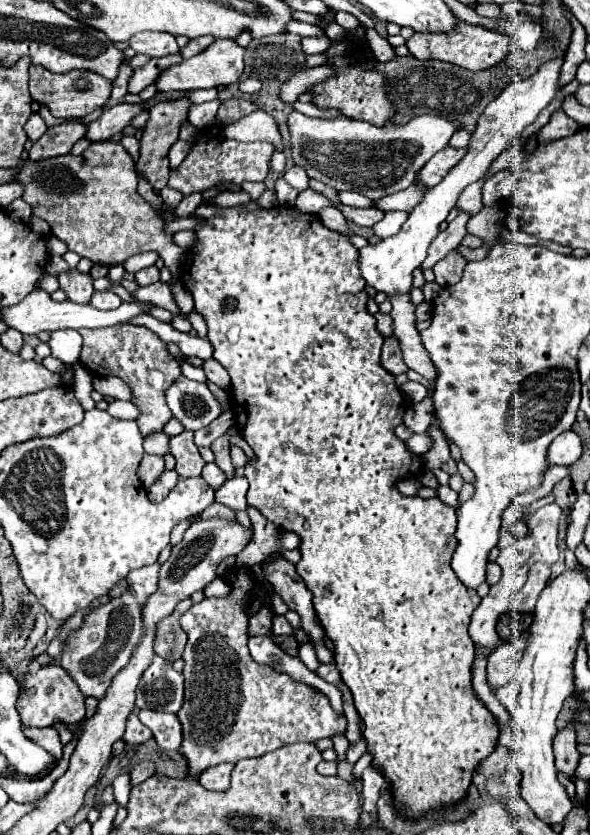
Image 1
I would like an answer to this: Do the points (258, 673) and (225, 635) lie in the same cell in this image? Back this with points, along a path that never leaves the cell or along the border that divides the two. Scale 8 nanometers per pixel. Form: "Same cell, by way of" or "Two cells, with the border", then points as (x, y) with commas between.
Same cell, by way of (227, 650)

